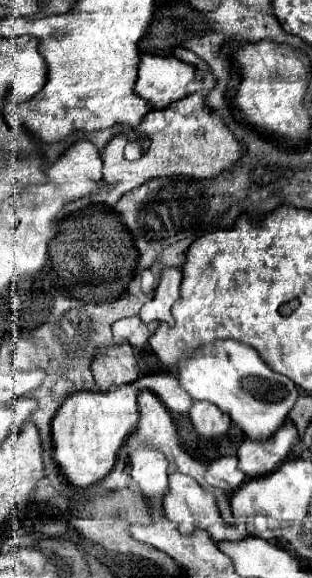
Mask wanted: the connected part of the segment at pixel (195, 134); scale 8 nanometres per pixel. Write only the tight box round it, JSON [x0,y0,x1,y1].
[65,48,245,214]

